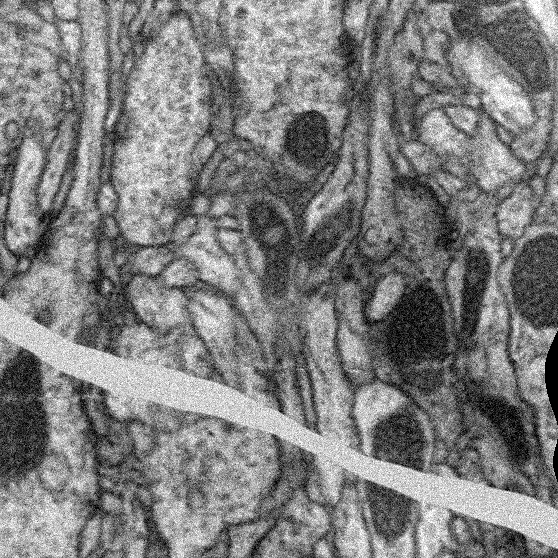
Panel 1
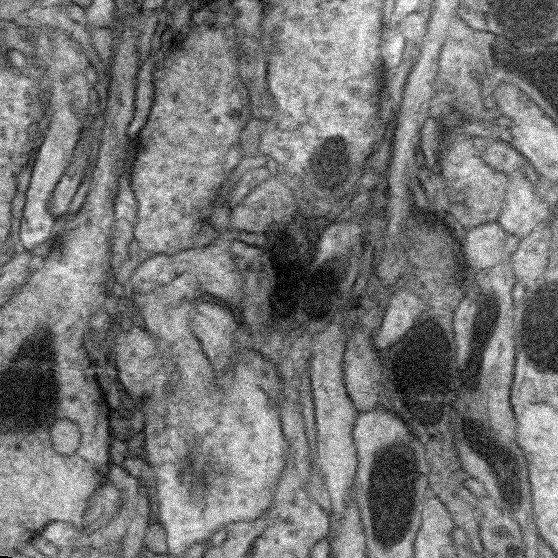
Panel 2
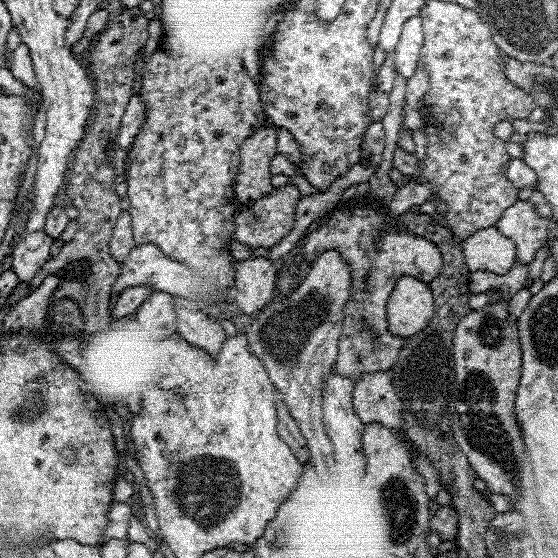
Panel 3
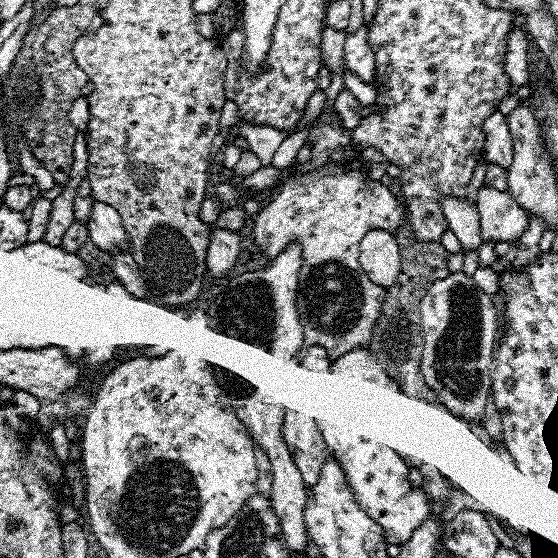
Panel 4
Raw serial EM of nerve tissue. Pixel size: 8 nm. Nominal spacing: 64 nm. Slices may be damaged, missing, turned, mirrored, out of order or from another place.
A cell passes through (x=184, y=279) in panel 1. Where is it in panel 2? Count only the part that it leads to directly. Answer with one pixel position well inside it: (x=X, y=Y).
(x=182, y=289)

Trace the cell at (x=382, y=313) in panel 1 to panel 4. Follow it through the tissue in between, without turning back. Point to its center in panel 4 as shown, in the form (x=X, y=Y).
(x=380, y=254)

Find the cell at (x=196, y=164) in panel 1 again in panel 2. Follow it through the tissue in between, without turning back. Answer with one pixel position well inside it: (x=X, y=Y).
(x=235, y=156)

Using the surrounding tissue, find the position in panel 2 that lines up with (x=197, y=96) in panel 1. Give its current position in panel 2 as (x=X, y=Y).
(x=225, y=109)

